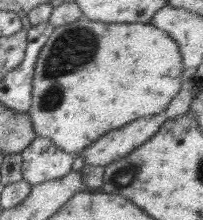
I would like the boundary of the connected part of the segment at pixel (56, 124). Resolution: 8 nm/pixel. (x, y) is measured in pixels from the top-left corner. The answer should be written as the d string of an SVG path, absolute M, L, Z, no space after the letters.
M83 17L56 27L35 63L32 105L28 115L37 136L51 139L61 150L78 155L107 131L133 119L166 111L185 82L179 44L167 32L146 23L103 23Z

